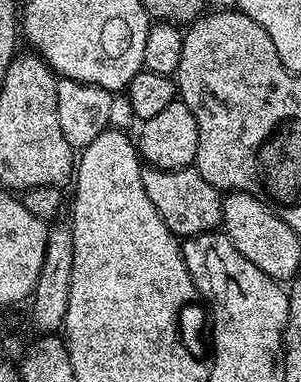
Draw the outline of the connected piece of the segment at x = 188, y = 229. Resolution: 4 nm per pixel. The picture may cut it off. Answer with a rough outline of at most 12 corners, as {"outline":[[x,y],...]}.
{"outline":[[193,166],[144,167],[143,185],[175,236],[223,223],[220,189]]}

